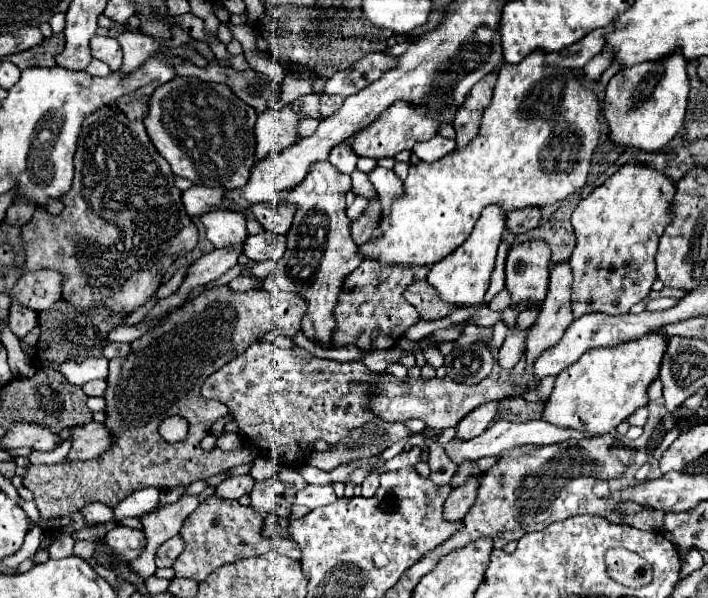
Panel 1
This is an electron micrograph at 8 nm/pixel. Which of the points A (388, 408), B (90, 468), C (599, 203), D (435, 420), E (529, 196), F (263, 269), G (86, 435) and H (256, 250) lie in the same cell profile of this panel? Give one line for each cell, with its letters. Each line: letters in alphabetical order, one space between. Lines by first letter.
A D
B
C
E
F
G
H

